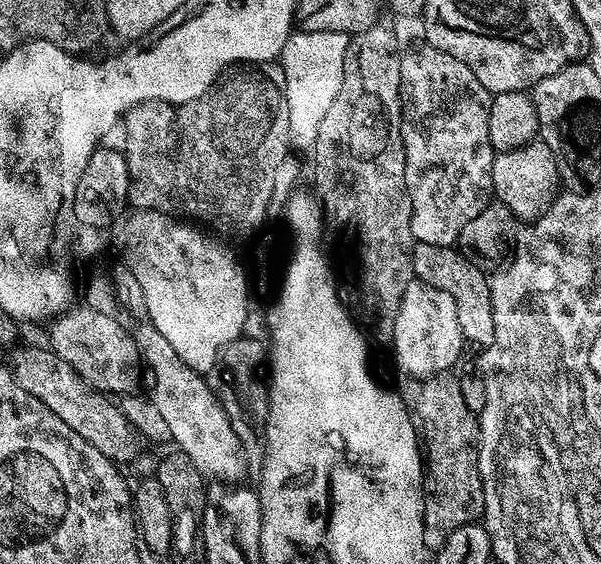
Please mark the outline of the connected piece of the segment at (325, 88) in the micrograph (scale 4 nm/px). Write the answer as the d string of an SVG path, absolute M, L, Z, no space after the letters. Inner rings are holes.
M339 32L290 33L281 49L279 65L285 74L285 95L292 107L292 129L307 133L311 127L323 124L331 100L339 92L343 80L343 60L349 47L350 35Z

